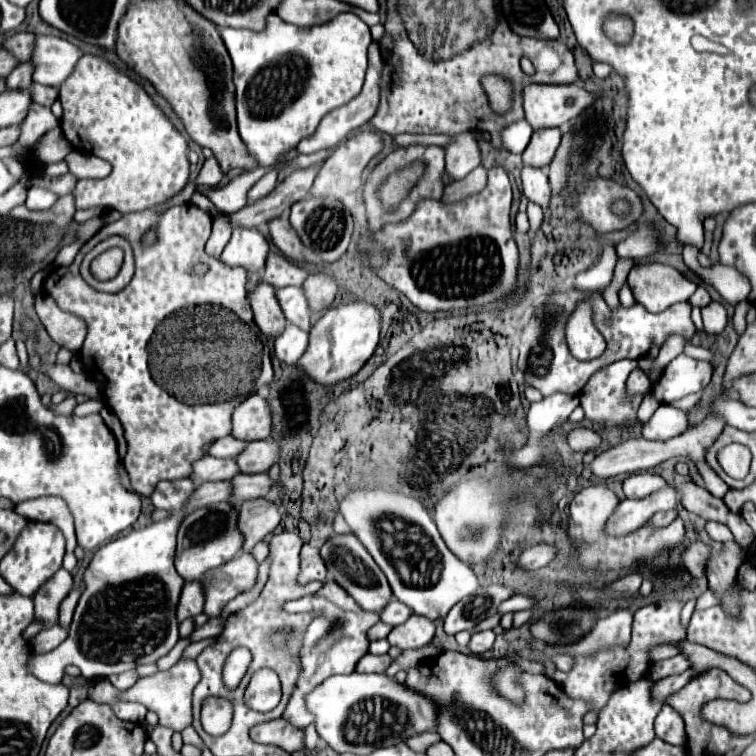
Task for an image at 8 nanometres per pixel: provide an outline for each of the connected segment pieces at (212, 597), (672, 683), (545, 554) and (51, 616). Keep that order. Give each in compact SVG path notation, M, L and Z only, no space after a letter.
M240 553L234 561L208 571L202 579L206 591L206 607L204 613L212 617L220 617L224 605L236 595L250 591L256 585L258 577L258 561L250 553Z
M686 669L680 675L670 675L670 677L664 677L664 679L656 681L654 683L654 699L662 699L664 701L666 695L672 695L672 691L682 689L686 683L690 683L690 679L694 679L698 675L702 675L702 673L698 673L696 669Z
M540 543L540 545L534 545L530 549L526 549L518 563L526 569L540 569L540 567L546 567L554 557L558 555L558 547L556 545L550 545L550 543Z
M66 569L56 571L48 579L48 583L38 589L38 595L34 595L36 605L34 619L40 621L42 625L58 623L58 607L70 589L72 589L72 575Z

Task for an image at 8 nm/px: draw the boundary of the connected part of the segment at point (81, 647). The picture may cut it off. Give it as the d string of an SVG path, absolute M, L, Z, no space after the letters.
M176 479L176 481L158 483L150 499L156 509L168 511L168 517L144 529L132 529L130 533L118 537L116 541L106 543L104 547L96 551L94 559L90 561L84 573L84 593L76 605L68 639L50 653L30 655L28 671L34 677L38 675L38 679L46 683L62 683L64 667L70 663L76 665L82 677L88 681L110 677L114 673L136 669L142 663L156 663L176 645L176 641L180 639L176 607L184 587L184 579L174 569L174 549L176 549L176 533L184 519L184 507L194 491L196 491L196 485L192 479Z

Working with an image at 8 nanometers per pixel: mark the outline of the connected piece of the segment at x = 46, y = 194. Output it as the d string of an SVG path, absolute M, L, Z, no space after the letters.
M30 187L26 207L32 211L48 211L58 201L58 195L44 187Z

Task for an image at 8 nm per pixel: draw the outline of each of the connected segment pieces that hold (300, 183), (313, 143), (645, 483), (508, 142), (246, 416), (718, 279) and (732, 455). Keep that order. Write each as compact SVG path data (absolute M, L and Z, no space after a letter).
M312 165L306 171L294 171L280 185L276 185L276 189L270 195L266 195L264 199L258 199L252 205L242 207L238 213L232 213L230 215L232 225L258 227L262 223L268 223L272 217L284 215L284 211L288 211L296 201L308 195L318 169L320 165Z
M374 41L368 49L368 71L366 71L366 81L364 81L364 87L362 87L362 93L358 97L354 97L350 103L346 103L344 107L338 107L334 111L330 111L330 115L326 115L326 119L322 119L322 123L318 125L316 133L302 139L298 143L298 151L300 153L316 153L320 149L332 149L334 145L338 145L342 139L346 139L354 129L362 127L362 125L368 125L368 121L374 117L376 109L378 109L378 97L380 97L380 79L382 79L382 67L384 67L384 61L380 57L380 49L378 49L378 43Z
M636 473L624 479L624 493L628 499L644 499L666 487L666 481L656 473Z
M526 119L522 121L514 121L510 125L506 125L502 131L500 131L500 141L502 141L502 147L510 153L522 153L530 141L530 135L532 135L532 127Z
M250 395L232 415L232 435L242 441L258 441L272 435L272 407L260 395Z
M700 267L696 271L706 283L710 283L728 303L740 303L744 299L748 299L752 285L748 283L746 277L742 277L742 273L734 267L730 267L730 271L706 271L704 267Z
M738 443L727 445L718 453L718 463L734 479L744 479L748 475L751 459L749 449Z

